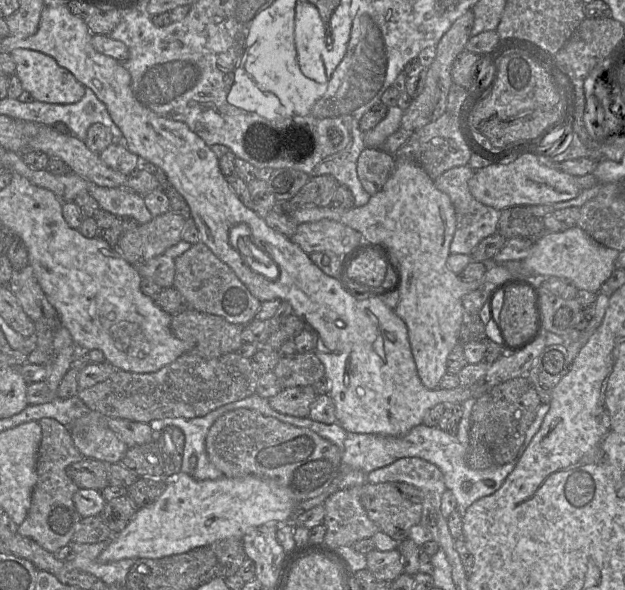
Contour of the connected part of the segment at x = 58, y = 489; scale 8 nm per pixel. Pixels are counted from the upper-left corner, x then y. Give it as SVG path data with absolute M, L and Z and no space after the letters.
M52 418L38 421L42 429L42 439L37 456L37 483L31 506L17 533L38 543L45 550L56 553L72 542L73 535L82 520L74 504L74 494L78 486L67 475L67 467L80 461L83 456L75 447L70 428Z

